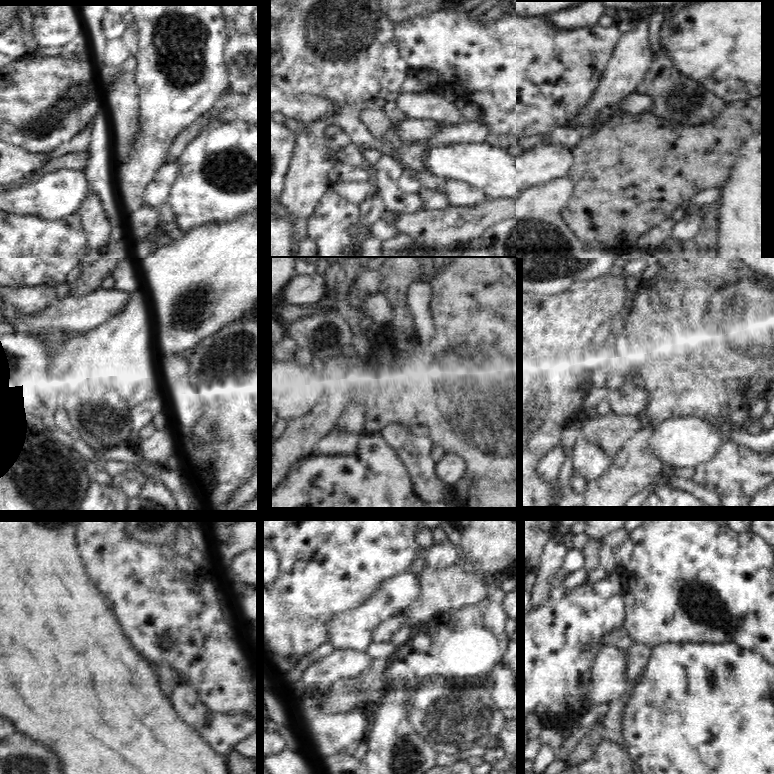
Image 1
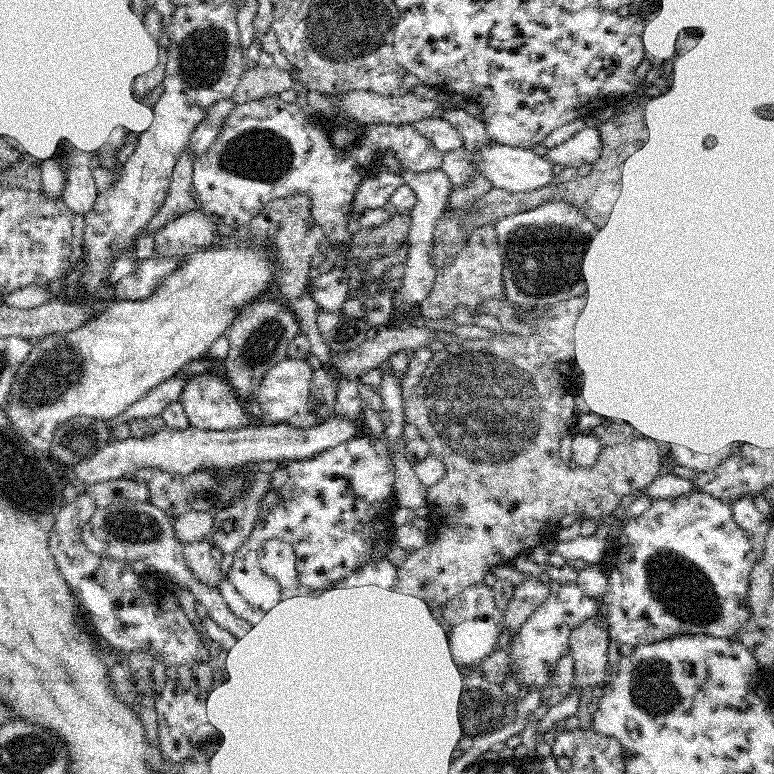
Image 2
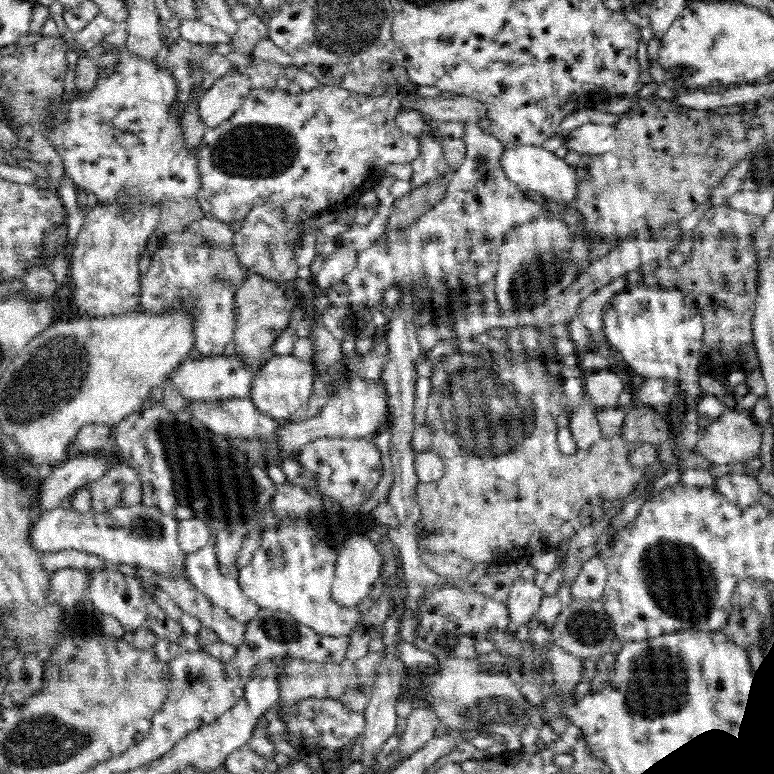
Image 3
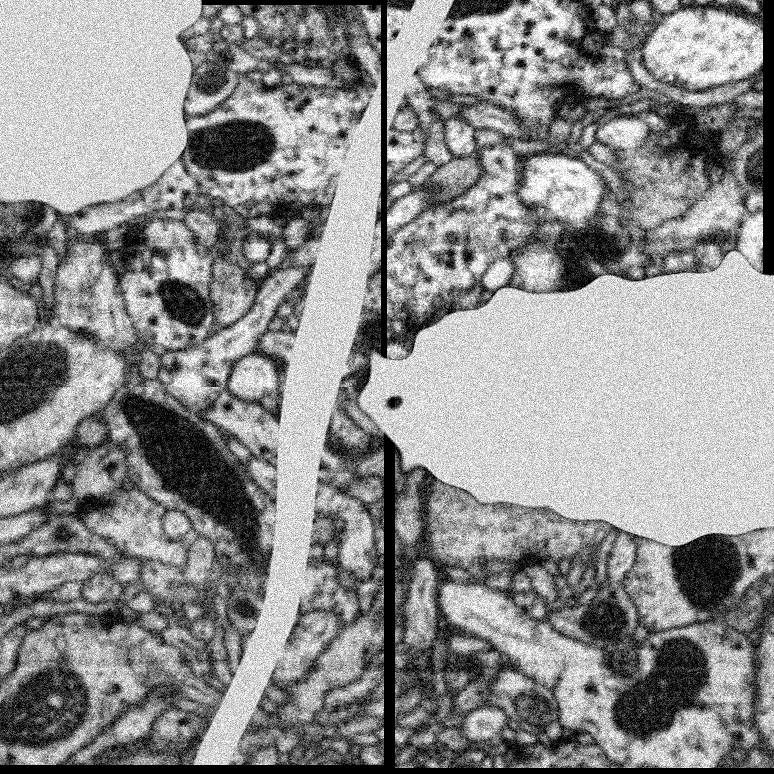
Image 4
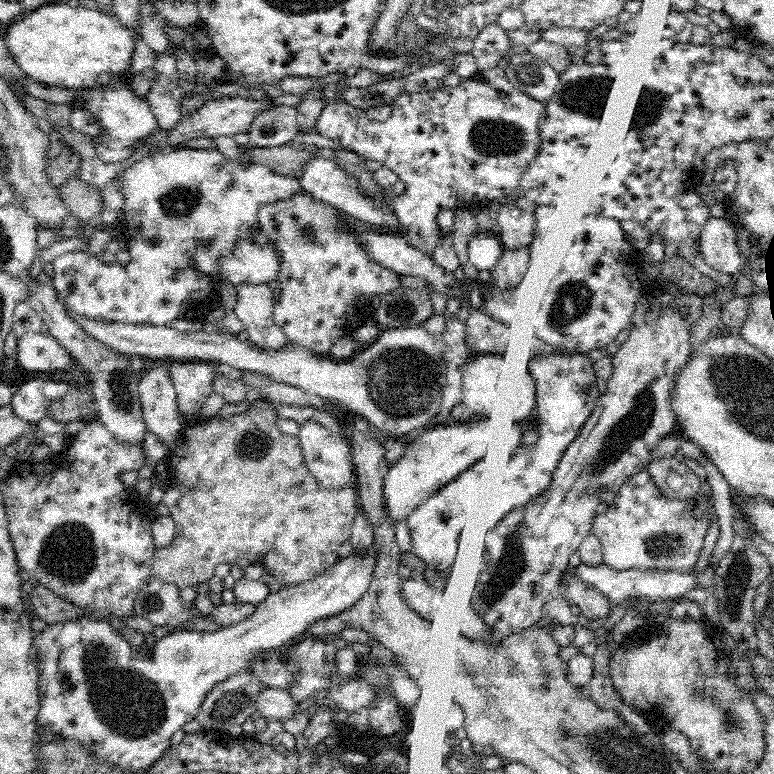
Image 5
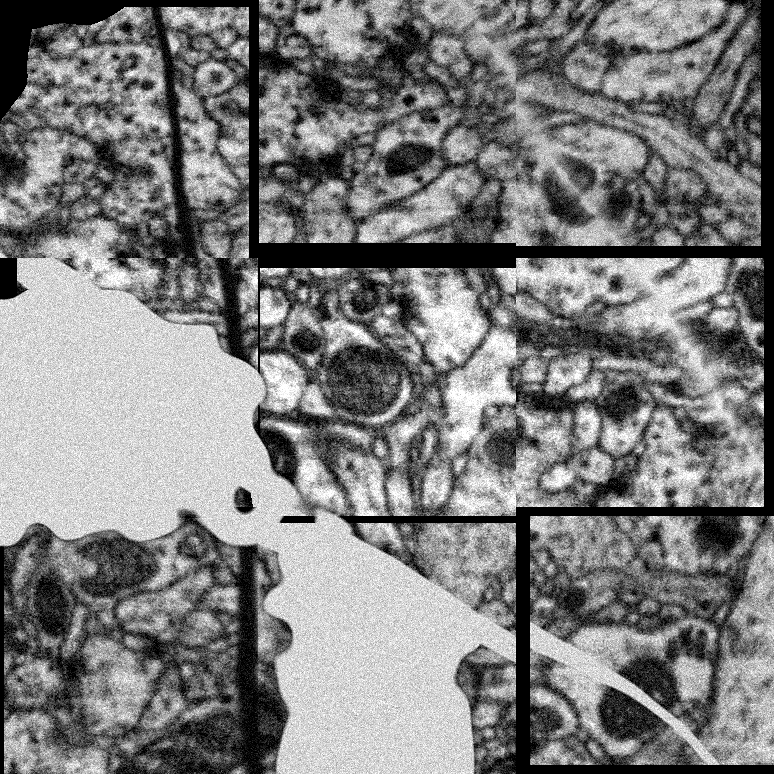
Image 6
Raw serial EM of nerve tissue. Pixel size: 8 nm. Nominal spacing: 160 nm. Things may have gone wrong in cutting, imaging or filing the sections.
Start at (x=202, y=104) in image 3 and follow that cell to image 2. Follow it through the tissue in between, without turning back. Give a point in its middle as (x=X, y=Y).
(x=207, y=132)

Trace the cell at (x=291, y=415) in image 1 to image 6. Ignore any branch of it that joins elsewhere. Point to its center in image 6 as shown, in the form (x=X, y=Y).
(x=272, y=381)

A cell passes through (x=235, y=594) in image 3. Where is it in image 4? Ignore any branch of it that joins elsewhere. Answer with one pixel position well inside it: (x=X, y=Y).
(x=131, y=521)

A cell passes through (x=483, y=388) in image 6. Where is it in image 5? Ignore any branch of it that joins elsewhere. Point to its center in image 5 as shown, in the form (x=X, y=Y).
(x=253, y=307)

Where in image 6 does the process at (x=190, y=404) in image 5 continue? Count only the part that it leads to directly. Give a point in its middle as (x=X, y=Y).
(x=566, y=371)

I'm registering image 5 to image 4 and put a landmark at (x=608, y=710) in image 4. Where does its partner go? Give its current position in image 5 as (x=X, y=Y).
(x=163, y=708)

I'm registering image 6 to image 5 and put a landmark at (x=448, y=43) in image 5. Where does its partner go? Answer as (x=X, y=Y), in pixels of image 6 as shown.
(x=309, y=28)

